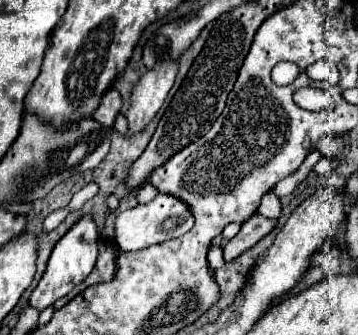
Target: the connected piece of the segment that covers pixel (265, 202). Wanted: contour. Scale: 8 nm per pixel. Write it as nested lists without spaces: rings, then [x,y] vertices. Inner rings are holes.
[[[273,191],[264,195],[257,212],[266,216],[266,218],[278,220],[278,216],[281,215],[281,203]]]

